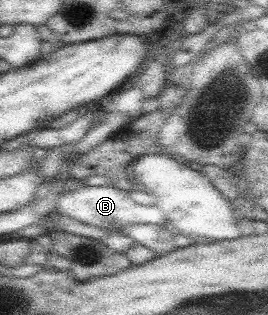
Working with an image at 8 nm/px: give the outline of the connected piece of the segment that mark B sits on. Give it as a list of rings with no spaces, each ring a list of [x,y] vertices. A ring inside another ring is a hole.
[[[114,184],[106,186],[82,186],[74,191],[64,191],[58,199],[55,212],[68,215],[82,223],[106,229],[106,231],[119,231],[130,225],[151,224],[164,226],[164,215],[158,207],[144,207],[132,201],[128,191],[118,189]]]

